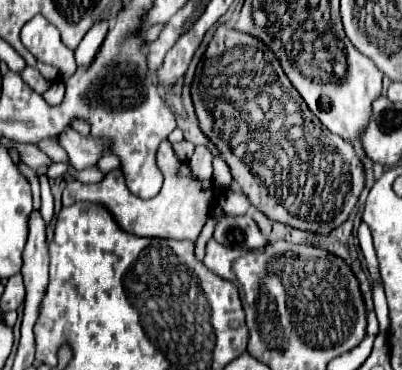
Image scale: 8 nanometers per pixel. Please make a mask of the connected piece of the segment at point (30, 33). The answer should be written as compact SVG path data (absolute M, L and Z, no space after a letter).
M31 19L29 23L25 23L25 27L21 29L21 41L37 61L57 65L63 79L69 79L75 73L77 65L73 51L65 49L59 39L57 27L47 19Z

